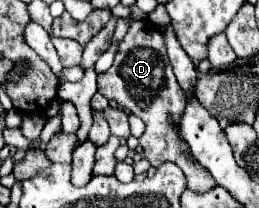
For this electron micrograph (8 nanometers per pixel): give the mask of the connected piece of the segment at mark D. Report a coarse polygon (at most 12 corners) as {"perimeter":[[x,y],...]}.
{"perimeter":[[131,22],[99,92],[145,122],[151,166],[175,162],[187,188],[217,186],[193,160],[179,118],[187,98],[163,30]]}

